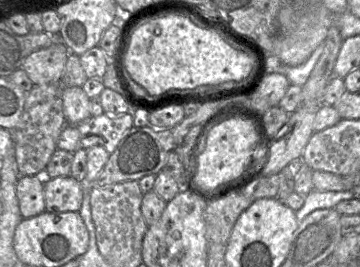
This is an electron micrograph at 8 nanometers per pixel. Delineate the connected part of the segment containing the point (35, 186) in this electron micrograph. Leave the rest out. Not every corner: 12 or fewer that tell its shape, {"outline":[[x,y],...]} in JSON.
{"outline":[[19,176],[24,219],[45,212],[43,176]]}

